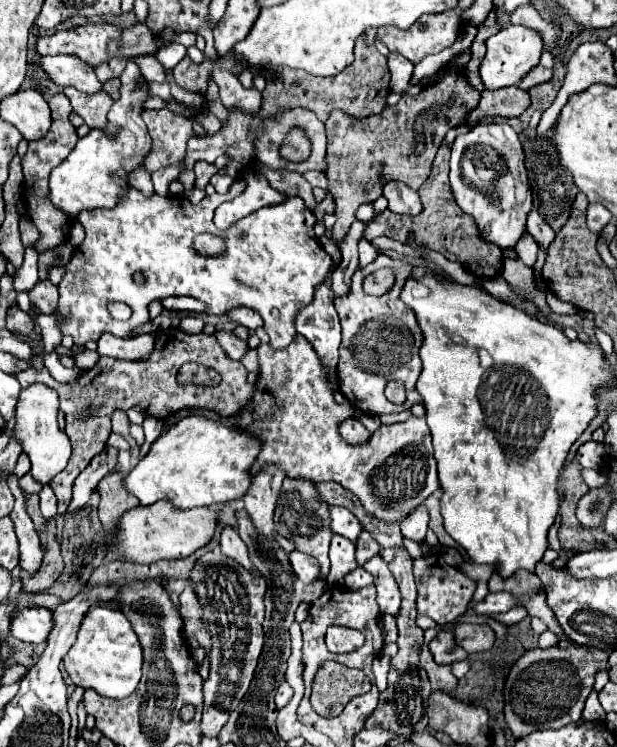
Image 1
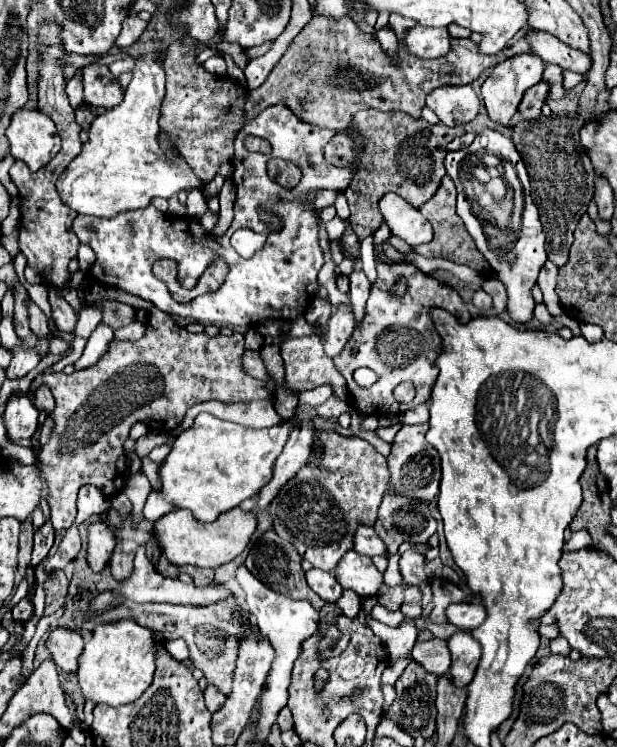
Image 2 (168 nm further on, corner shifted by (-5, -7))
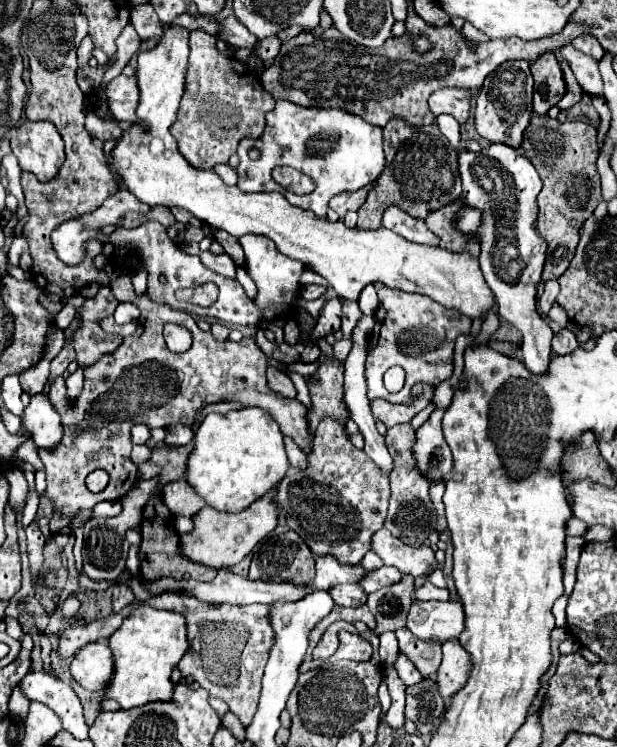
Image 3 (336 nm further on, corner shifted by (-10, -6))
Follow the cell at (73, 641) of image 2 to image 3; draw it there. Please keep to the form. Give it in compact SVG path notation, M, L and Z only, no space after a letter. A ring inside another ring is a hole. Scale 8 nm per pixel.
M90 643L80 649L70 665L72 677L88 691L104 691L112 679L112 651L106 643Z

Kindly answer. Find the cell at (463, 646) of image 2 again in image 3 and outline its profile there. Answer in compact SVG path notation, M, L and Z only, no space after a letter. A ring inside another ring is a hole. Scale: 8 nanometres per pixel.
M456 639L442 645L442 665L436 673L436 685L438 693L448 699L460 685L464 685L464 677L468 677L468 653L460 649L460 643Z

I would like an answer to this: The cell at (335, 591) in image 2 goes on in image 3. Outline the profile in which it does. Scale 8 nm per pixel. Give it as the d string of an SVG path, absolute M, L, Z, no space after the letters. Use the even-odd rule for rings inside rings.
M336 585L336 589L330 589L332 599L336 605L342 607L360 607L366 603L366 593L360 585Z

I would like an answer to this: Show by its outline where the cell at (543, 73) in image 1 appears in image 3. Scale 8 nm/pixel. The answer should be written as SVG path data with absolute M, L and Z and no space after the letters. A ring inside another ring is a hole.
M562 61L560 67L562 67L564 79L566 79L566 95L560 99L558 107L560 107L560 109L570 109L572 105L576 105L576 103L582 99L582 89L580 89L580 85L578 85L572 69L568 67L568 61Z

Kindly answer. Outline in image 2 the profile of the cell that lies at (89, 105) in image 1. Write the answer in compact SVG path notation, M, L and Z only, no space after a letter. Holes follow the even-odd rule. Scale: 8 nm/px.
M73 76L73 78L67 82L67 96L69 96L69 102L71 102L71 106L73 106L75 110L85 106L85 100L83 100L83 92L81 92L81 82L79 82L79 76Z

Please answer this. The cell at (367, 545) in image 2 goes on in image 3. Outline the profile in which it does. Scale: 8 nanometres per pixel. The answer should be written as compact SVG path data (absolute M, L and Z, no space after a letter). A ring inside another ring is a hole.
M384 527L374 533L372 549L380 555L384 565L396 567L400 573L412 575L414 579L430 577L440 567L430 547L410 547Z

